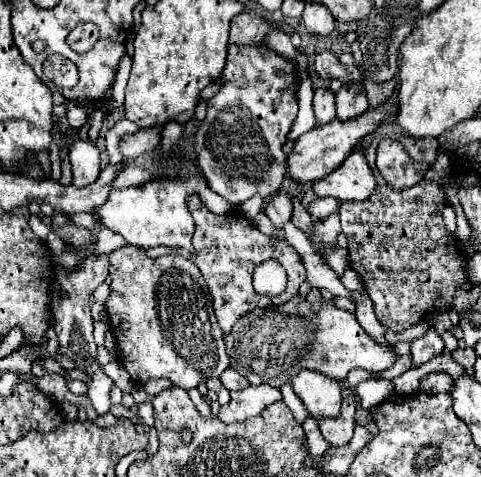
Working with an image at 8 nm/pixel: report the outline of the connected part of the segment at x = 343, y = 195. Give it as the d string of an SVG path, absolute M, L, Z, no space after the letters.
M353 152L337 170L317 180L313 184L313 192L319 198L331 196L339 202L347 202L369 198L375 186L375 176L367 166L365 156L361 152Z

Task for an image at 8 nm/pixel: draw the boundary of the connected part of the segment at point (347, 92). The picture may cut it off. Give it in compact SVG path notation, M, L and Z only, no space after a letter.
M343 84L337 92L337 118L351 120L361 116L369 108L367 92L363 84Z

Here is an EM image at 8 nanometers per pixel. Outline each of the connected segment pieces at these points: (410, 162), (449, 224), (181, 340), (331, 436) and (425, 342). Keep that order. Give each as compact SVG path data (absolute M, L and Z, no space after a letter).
M381 140L377 148L377 168L381 176L397 190L409 188L415 184L415 172L423 168L421 162L415 162L397 140Z
M445 206L442 211L442 217L445 223L446 229L451 232L450 234L456 237L456 215L455 211L451 206Z
M123 246L111 252L109 278L111 294L105 308L117 338L119 362L135 382L169 378L175 386L191 390L205 380L205 372L223 372L229 366L209 286L193 262L173 254L151 260L143 248Z
M347 396L343 400L343 406L337 418L319 420L319 430L331 446L343 446L345 442L351 440L353 428L355 428L355 408L357 408L355 398Z
M433 328L427 330L427 334L423 334L421 338L417 338L411 344L411 360L417 366L425 364L427 360L431 360L433 356L437 356L441 352L443 352L443 340L441 340L441 336Z

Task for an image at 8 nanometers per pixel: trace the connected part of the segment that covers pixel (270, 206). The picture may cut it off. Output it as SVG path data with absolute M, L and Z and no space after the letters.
M275 192L265 206L265 214L277 228L283 228L283 224L291 220L291 210L293 210L293 202L287 192Z

